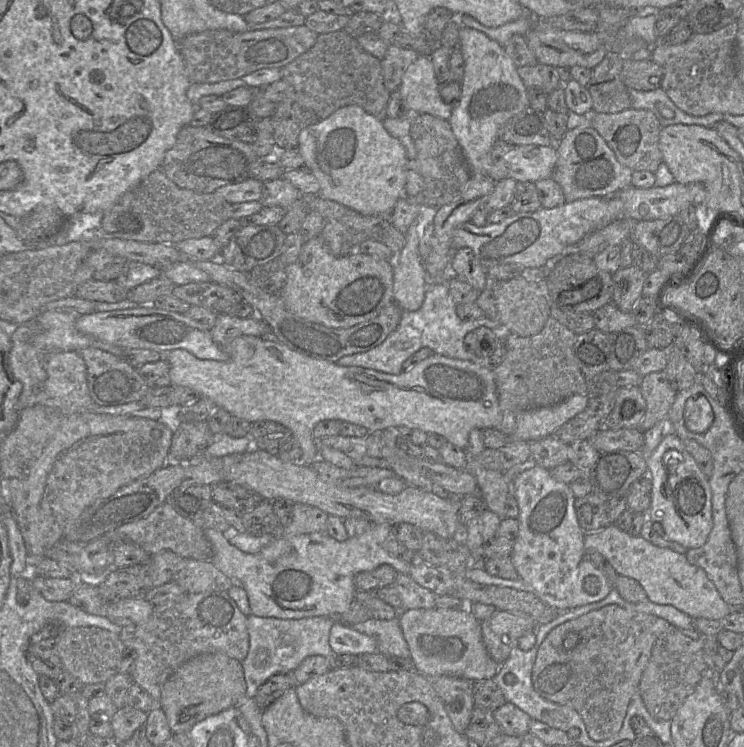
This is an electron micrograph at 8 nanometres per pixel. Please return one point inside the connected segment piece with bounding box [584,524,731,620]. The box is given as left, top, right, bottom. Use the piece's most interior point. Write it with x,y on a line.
667,577

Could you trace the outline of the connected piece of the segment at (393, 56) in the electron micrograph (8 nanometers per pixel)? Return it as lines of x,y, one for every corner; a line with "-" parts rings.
396,44
389,45
381,60
381,68
385,87
390,93
399,89
403,74
419,56
414,50
401,48

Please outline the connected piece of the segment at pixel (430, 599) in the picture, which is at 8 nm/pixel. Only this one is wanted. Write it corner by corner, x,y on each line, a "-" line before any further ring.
398,573
391,586
398,591
403,610
436,608
436,594
419,585
409,575

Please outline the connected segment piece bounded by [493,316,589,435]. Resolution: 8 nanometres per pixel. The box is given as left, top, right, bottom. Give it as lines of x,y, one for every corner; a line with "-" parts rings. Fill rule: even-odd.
549,316
543,329
536,335
520,337
503,333
506,344
504,360
493,373
497,386
501,423
495,428
511,435
516,428
517,416
528,409
548,407
573,396
587,396
589,391
574,355
577,334

